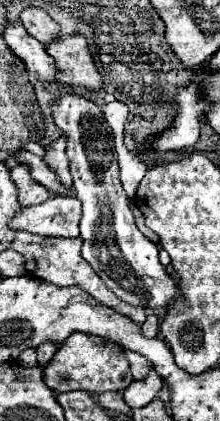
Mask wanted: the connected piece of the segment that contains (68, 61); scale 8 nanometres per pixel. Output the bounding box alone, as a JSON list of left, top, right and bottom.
[48,34,102,90]

